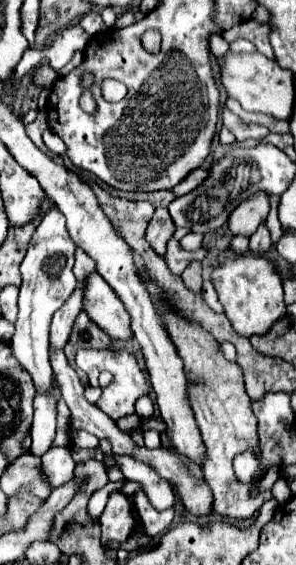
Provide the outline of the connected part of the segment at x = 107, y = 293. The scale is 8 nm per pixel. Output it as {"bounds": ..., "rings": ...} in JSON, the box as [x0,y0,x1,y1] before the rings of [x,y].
{"bounds":[84,271,132,341],"rings":[[[96,271],[84,279],[84,309],[90,319],[96,321],[96,325],[112,339],[126,341],[132,337],[130,315],[124,303]]]}

